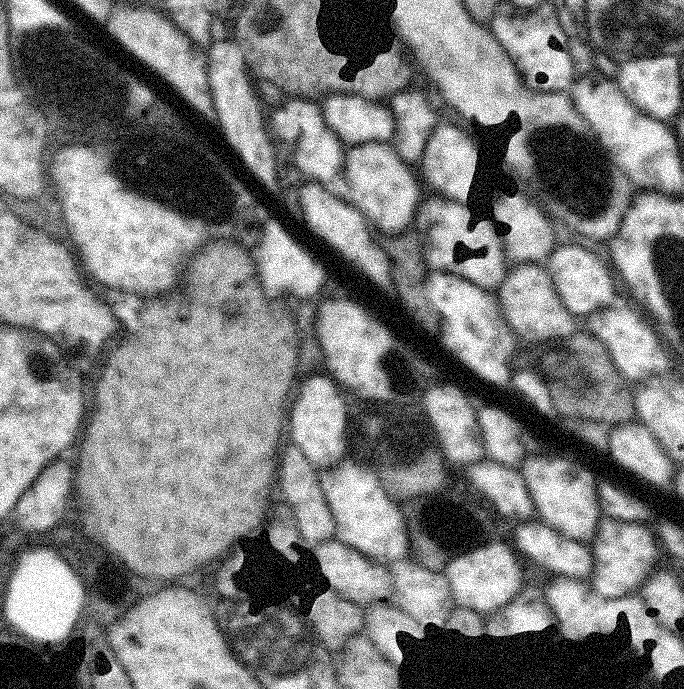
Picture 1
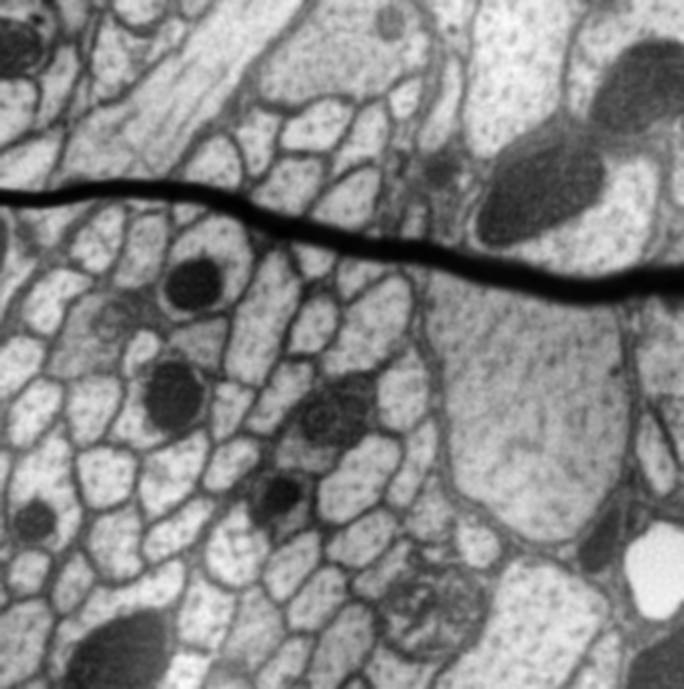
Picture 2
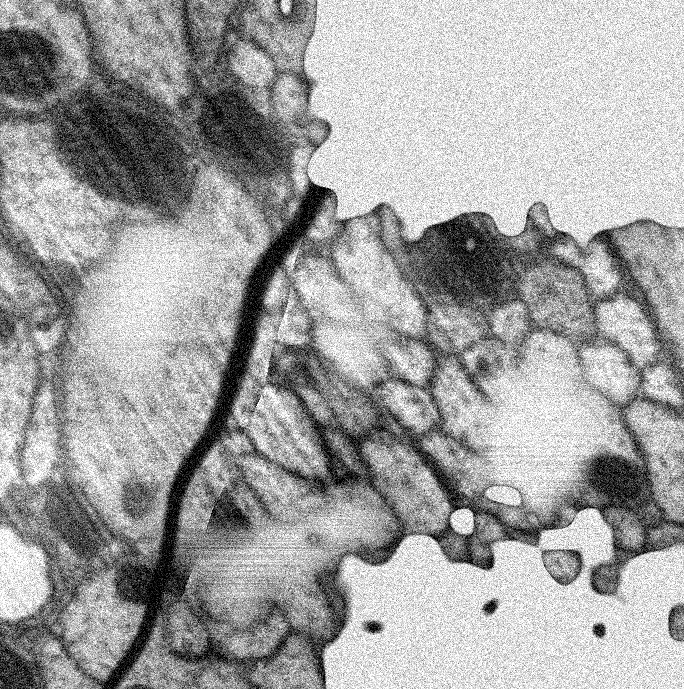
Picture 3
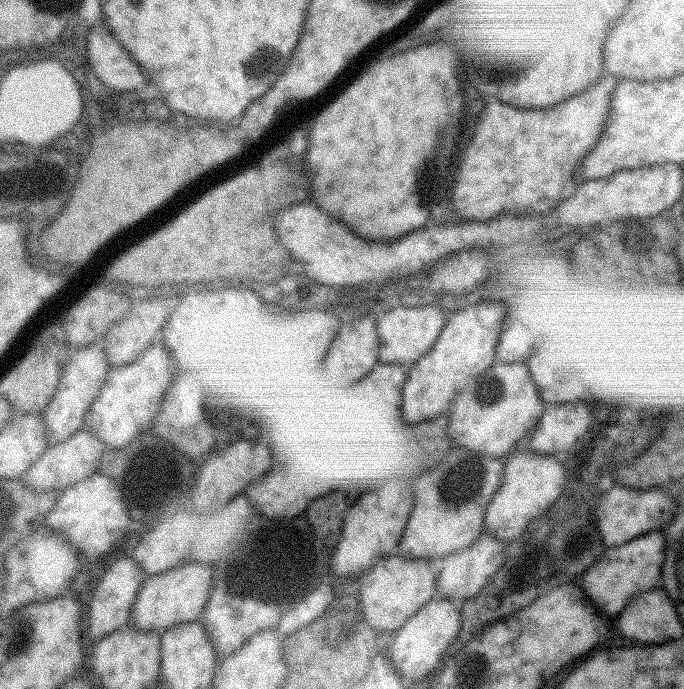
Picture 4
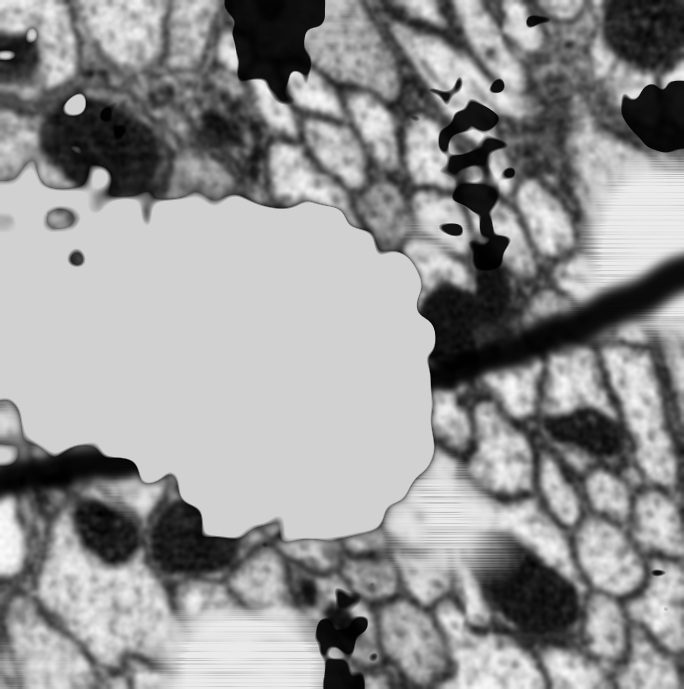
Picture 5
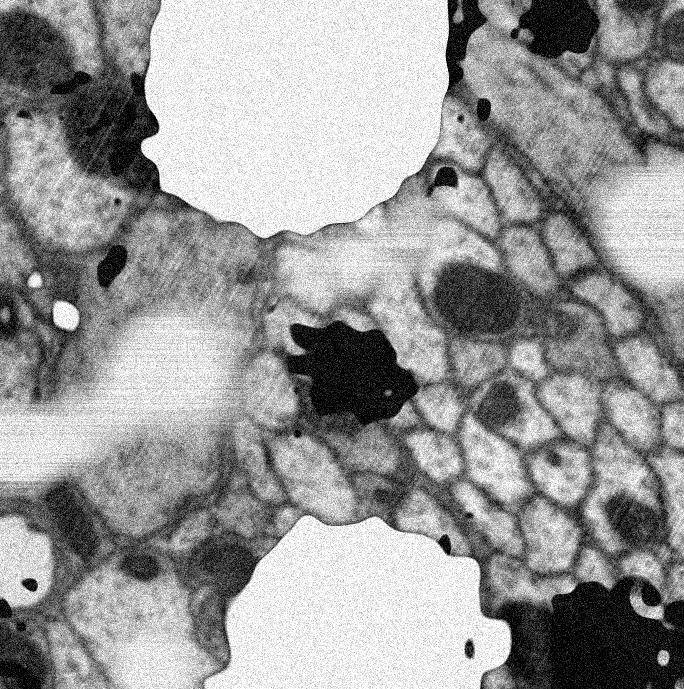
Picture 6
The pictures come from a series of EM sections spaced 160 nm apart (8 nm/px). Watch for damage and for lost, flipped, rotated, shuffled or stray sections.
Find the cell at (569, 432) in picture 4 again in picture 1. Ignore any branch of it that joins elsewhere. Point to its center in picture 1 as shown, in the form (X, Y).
(414, 121)

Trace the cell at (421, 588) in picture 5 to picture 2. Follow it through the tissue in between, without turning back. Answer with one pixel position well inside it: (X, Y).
(207, 612)

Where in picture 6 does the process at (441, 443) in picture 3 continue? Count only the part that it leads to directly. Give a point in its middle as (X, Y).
(499, 526)

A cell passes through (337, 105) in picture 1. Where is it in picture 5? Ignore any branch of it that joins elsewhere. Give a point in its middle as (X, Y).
(310, 91)

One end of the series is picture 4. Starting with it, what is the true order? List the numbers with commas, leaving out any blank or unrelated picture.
4, 1, 2, 6, 3, 5

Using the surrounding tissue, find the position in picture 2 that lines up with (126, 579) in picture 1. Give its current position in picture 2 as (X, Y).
(574, 564)

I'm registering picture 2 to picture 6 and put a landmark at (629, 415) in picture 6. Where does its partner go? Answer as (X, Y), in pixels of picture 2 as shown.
(56, 397)

